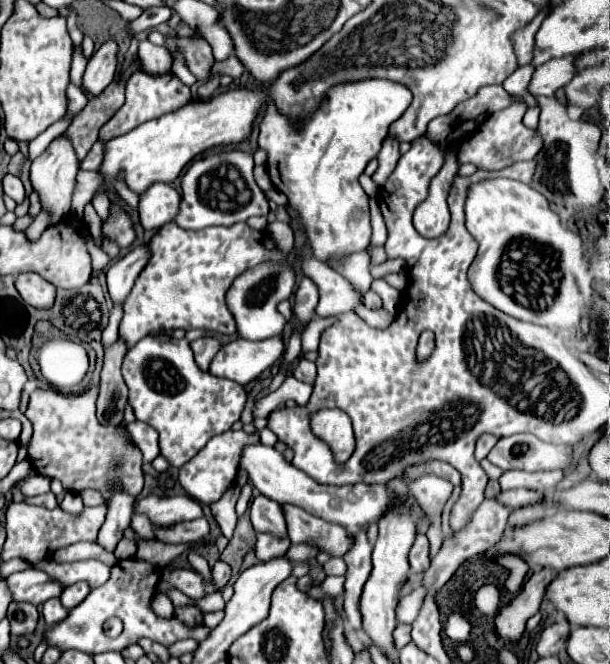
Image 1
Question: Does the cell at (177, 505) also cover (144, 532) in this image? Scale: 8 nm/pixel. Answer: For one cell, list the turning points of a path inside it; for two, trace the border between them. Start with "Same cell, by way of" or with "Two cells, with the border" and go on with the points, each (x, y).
Two cells, with the border (134, 513), (145, 513), (147, 514), (147, 516), (150, 516), (151, 522), (154, 524), (154, 527), (156, 529)

